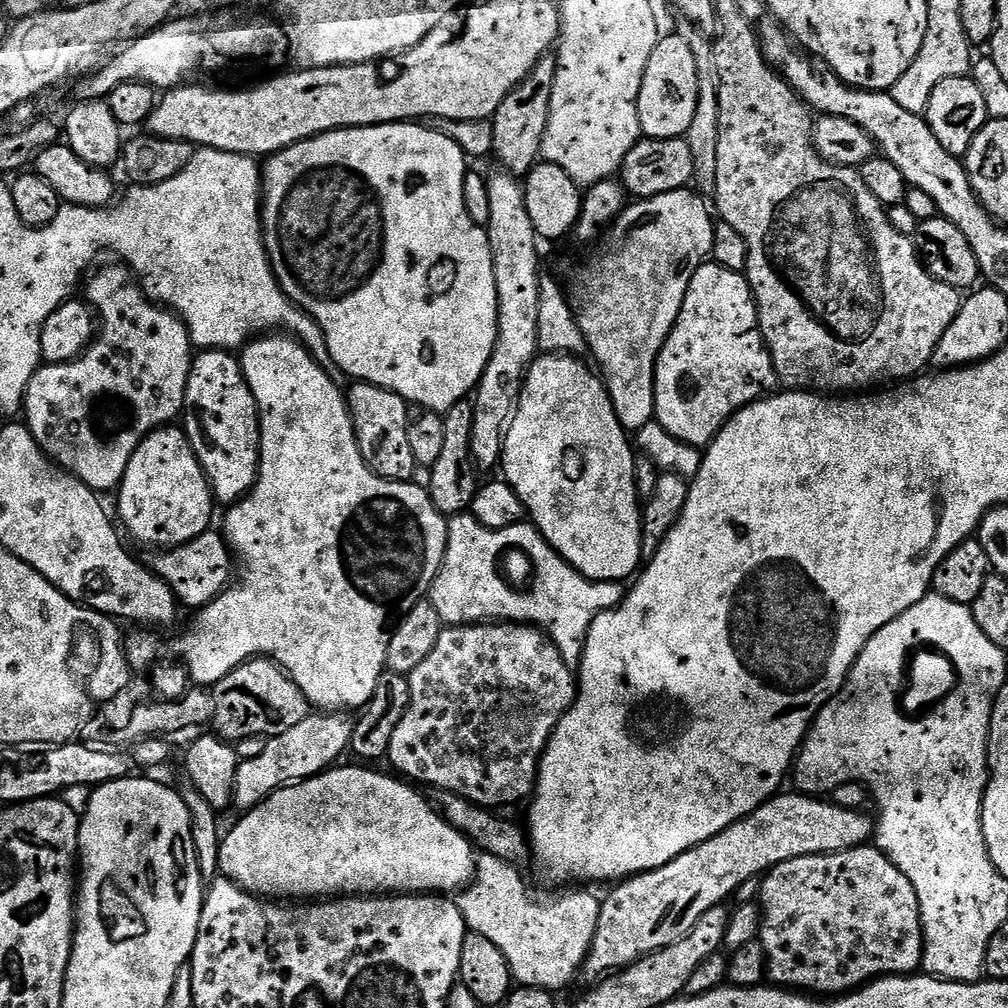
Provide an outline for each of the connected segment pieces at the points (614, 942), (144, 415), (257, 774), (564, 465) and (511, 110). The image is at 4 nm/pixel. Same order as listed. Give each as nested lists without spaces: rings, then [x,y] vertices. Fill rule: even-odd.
[[[777,794],[764,801],[759,808],[756,808],[749,816],[742,817],[738,822],[734,822],[726,830],[722,830],[714,838],[710,838],[706,842],[702,842],[696,848],[691,848],[682,853],[678,858],[674,858],[666,866],[662,866],[658,870],[650,870],[642,872],[638,876],[630,876],[627,880],[617,883],[616,888],[608,897],[603,897],[600,905],[600,921],[598,922],[598,930],[594,934],[594,942],[590,946],[587,958],[584,959],[583,975],[589,976],[592,982],[599,981],[605,974],[615,974],[621,968],[629,968],[634,962],[638,962],[643,956],[648,956],[652,952],[662,950],[666,946],[670,946],[674,942],[678,942],[682,938],[686,938],[686,934],[690,934],[690,930],[694,930],[694,926],[698,922],[698,918],[702,918],[702,914],[706,914],[706,910],[711,908],[719,908],[725,903],[724,899],[735,897],[736,892],[746,882],[763,877],[774,866],[778,866],[782,862],[790,862],[790,858],[798,858],[799,856],[829,856],[835,852],[845,852],[851,848],[863,848],[869,843],[868,840],[874,836],[874,820],[867,816],[867,811],[857,810],[855,808],[843,808],[837,804],[829,802],[827,799],[815,800],[812,796],[784,796],[785,794]]]
[[[112,263],[116,264],[110,265],[109,268],[97,267],[86,280],[86,288],[88,284],[88,296],[86,295],[86,300],[93,313],[98,317],[98,335],[93,339],[92,343],[84,349],[82,355],[76,357],[75,360],[71,360],[65,364],[44,364],[37,368],[34,378],[30,378],[30,386],[24,395],[22,407],[23,419],[28,425],[30,434],[34,434],[34,438],[38,442],[40,449],[45,452],[49,458],[56,461],[61,468],[77,476],[86,486],[90,486],[93,492],[97,494],[105,494],[104,492],[110,491],[111,488],[112,491],[119,489],[121,482],[124,481],[126,468],[130,466],[130,462],[134,458],[134,454],[138,450],[141,442],[144,441],[151,432],[155,432],[157,428],[171,425],[173,421],[175,421],[172,419],[174,419],[180,411],[185,411],[186,405],[184,399],[186,398],[188,379],[190,378],[190,370],[192,369],[192,361],[194,359],[192,339],[188,333],[188,327],[184,325],[183,320],[181,320],[175,312],[149,300],[148,297],[144,295],[144,290],[140,287],[137,277],[133,276],[131,271],[129,271],[123,263]]]
[[[310,714],[298,726],[286,730],[286,734],[278,734],[267,741],[268,744],[257,756],[241,759],[236,771],[236,781],[234,782],[234,794],[232,803],[240,810],[257,808],[264,800],[268,800],[279,788],[286,788],[290,784],[299,784],[302,780],[310,780],[321,772],[328,771],[337,763],[336,760],[343,752],[349,751],[352,742],[352,726],[354,720],[348,714]]]
[[[545,353],[533,361],[517,400],[516,423],[506,433],[500,468],[504,470],[503,479],[522,498],[531,523],[573,569],[587,580],[624,582],[639,569],[644,556],[636,452],[618,422],[605,381],[577,360],[568,354]]]
[[[549,54],[542,57],[534,66],[534,70],[520,85],[498,106],[496,113],[490,118],[494,130],[495,159],[500,159],[499,167],[509,176],[527,177],[542,156],[542,142],[546,134],[546,126],[550,118],[551,95],[554,91],[556,57]]]

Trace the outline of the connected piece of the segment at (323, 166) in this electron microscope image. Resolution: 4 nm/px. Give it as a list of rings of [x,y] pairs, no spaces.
[[[401,122],[323,132],[321,136],[303,140],[267,157],[262,168],[264,248],[268,252],[272,272],[288,299],[307,316],[312,316],[314,322],[318,322],[337,369],[353,376],[353,381],[396,392],[409,405],[416,407],[417,404],[417,409],[441,414],[449,412],[479,384],[500,333],[498,286],[494,282],[492,251],[487,231],[472,220],[466,210],[464,163],[464,151],[450,142],[446,134],[438,134],[420,122]]]

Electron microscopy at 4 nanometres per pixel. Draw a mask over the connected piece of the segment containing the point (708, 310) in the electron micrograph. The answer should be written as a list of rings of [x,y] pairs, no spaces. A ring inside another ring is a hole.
[[[715,262],[701,264],[690,278],[676,325],[656,360],[655,423],[674,434],[680,443],[704,450],[741,408],[769,395],[777,384],[776,367],[772,365],[772,355],[768,353],[768,346],[760,332],[756,299],[752,296],[747,275],[726,270]]]

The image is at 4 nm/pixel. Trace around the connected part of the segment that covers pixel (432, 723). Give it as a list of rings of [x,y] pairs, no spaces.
[[[528,622],[454,624],[441,627],[438,642],[434,644],[434,650],[430,652],[429,657],[422,662],[422,666],[407,673],[406,679],[410,686],[410,706],[406,714],[402,714],[402,722],[398,722],[398,727],[394,729],[394,738],[390,738],[387,763],[392,763],[401,777],[417,785],[429,784],[430,787],[440,792],[453,792],[489,810],[499,809],[499,804],[512,804],[515,800],[527,801],[535,789],[536,775],[540,772],[540,759],[544,756],[548,739],[552,737],[553,730],[558,726],[560,719],[566,715],[570,705],[576,701],[578,680],[573,669],[572,672],[568,669],[567,663],[569,664],[569,661],[563,651],[556,647],[556,641],[547,632]]]

